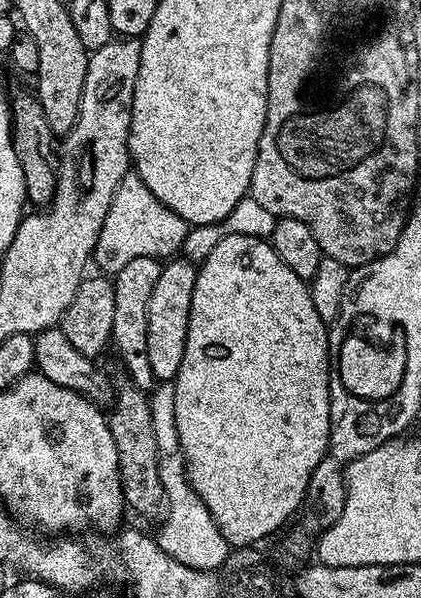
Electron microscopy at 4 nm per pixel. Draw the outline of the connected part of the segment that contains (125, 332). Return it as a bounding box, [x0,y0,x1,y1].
[110,256,162,392]

